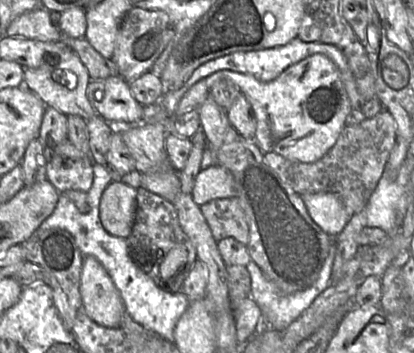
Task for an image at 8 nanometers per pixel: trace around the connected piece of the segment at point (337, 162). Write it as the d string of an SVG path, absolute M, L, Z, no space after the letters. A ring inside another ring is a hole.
M383 109L373 118L365 119L354 126L344 126L334 146L318 161L303 163L287 159L277 153L264 153L266 164L280 179L300 196L314 193L333 193L339 197L350 216L364 210L380 180L390 152L396 140L396 123L392 114Z

